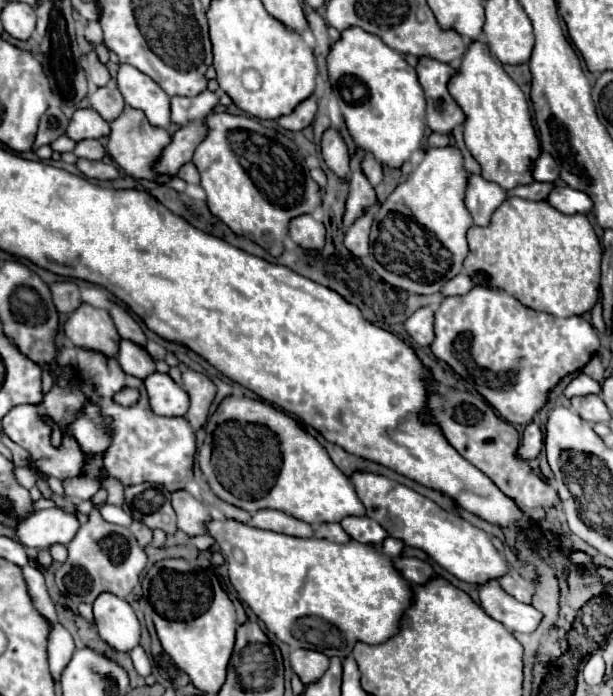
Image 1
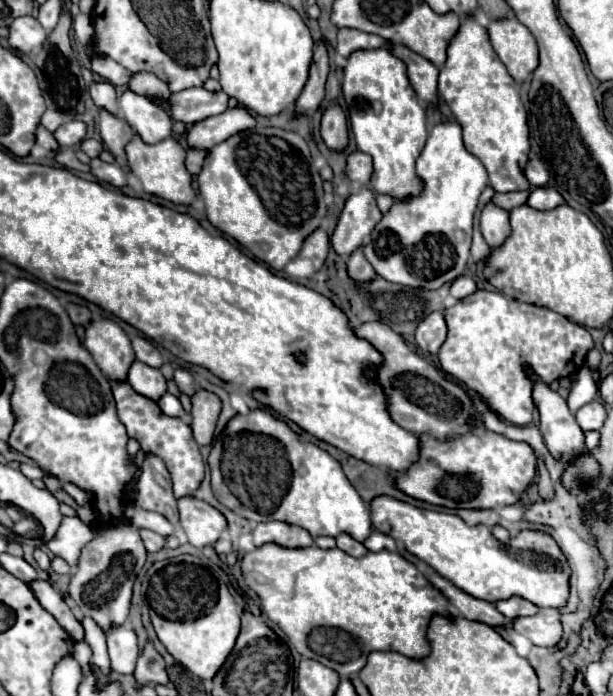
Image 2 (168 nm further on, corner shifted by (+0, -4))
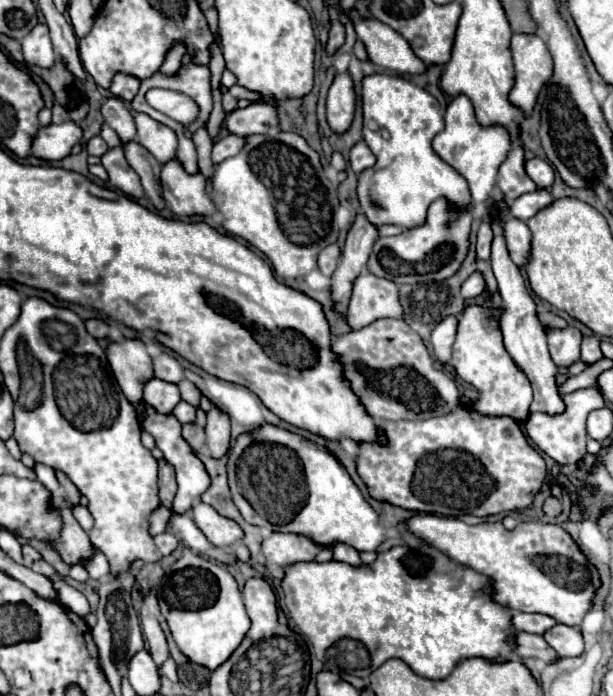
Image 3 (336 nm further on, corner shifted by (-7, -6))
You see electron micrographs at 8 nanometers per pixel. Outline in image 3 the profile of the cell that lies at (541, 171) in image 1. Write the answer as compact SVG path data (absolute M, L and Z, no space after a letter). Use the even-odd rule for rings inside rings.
M542 158L526 160L526 172L536 182L538 188L550 188L552 182L554 182L552 166L546 160L542 160Z

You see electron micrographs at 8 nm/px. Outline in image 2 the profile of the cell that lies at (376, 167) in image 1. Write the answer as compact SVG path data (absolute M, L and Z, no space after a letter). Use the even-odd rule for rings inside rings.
M353 152L347 156L347 176L349 180L357 180L365 186L369 186L369 178L373 172L373 160L365 152Z

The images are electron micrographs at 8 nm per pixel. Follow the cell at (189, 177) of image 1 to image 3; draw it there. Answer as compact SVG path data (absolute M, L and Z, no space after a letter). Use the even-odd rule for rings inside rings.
M224 136L222 140L218 140L214 146L212 146L212 164L220 164L222 160L230 158L230 156L236 156L236 152L240 152L240 148L244 146L244 138L240 136Z

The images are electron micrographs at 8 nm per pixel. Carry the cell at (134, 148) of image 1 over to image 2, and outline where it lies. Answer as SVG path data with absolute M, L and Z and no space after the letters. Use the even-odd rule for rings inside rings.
M135 134L135 138L127 144L125 152L127 152L131 172L141 180L145 192L155 194L155 196L159 196L163 200L169 200L173 204L183 204L183 206L193 204L197 194L191 186L191 174L185 168L187 148L183 148L175 138L167 138L159 144L149 146L149 144L141 142L141 138L137 138L137 134Z

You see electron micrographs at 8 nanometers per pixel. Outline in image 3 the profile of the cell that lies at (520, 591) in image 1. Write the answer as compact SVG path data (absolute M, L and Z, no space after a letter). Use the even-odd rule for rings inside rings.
M514 612L512 614L512 626L516 630L530 632L530 634L544 634L554 624L556 624L556 620L546 614L528 614L528 612Z

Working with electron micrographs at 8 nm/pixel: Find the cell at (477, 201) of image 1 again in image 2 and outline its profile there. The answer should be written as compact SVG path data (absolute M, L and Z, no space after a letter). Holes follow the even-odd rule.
M489 202L481 212L481 234L491 248L499 248L511 234L509 212Z

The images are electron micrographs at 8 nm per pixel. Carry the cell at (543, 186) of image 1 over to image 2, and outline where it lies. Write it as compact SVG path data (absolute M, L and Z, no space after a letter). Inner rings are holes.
M507 192L507 194L495 194L491 202L493 202L495 206L501 206L503 210L513 210L513 208L525 204L527 194L529 194L529 192Z

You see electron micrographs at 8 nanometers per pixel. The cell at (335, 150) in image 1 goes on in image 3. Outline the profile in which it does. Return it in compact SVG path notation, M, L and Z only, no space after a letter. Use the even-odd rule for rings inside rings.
M336 74L334 84L328 90L328 102L326 102L326 118L336 134L344 134L346 130L350 130L354 118L354 106L356 106L356 94L352 78L348 74Z

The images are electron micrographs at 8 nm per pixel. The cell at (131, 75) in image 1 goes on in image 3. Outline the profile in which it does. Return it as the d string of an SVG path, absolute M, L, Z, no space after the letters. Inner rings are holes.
M134 112L134 122L136 122L136 140L140 144L144 144L144 148L148 148L156 160L160 160L160 164L172 160L176 156L176 148L178 148L178 140L176 140L176 132L172 132L172 128L162 126L160 122L156 122L154 118L150 118L144 112Z

